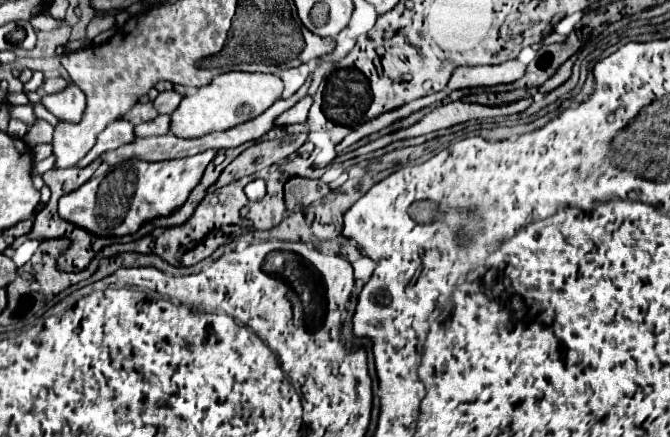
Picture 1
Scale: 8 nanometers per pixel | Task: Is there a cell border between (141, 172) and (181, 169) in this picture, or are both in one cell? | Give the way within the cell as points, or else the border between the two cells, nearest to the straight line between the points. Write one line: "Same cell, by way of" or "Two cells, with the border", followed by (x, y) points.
Same cell, by way of (161, 176), (171, 167)

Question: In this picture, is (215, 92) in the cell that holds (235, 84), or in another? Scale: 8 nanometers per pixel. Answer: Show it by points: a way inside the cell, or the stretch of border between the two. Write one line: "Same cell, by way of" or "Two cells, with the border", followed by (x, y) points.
Same cell, by way of (225, 90)

